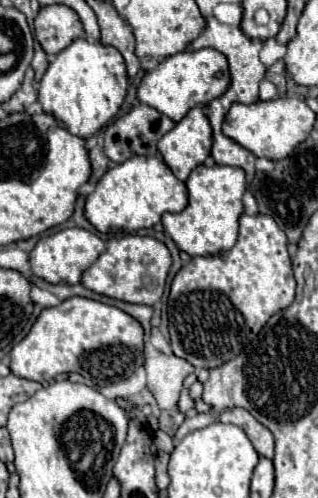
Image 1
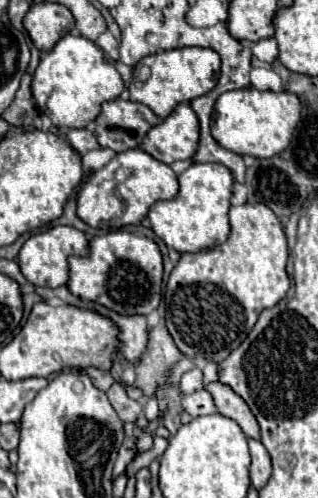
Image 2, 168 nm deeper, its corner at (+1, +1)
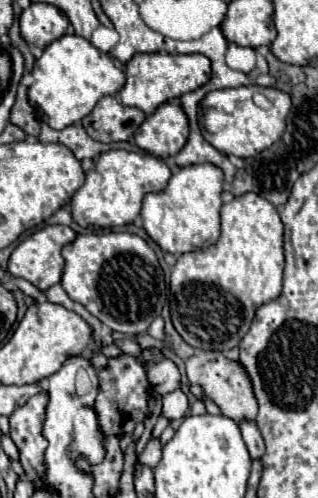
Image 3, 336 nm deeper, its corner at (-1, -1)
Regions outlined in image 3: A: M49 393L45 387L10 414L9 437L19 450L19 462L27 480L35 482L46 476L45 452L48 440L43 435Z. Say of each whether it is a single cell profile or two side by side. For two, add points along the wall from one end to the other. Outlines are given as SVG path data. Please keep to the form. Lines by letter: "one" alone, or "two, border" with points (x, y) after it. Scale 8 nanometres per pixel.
A: one

